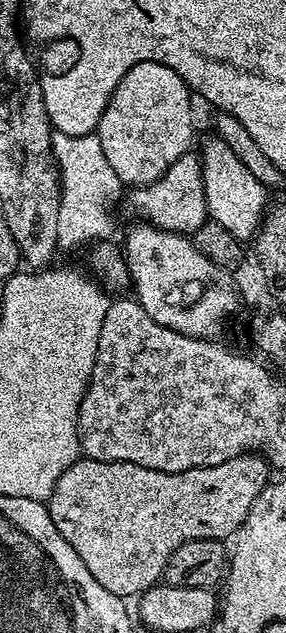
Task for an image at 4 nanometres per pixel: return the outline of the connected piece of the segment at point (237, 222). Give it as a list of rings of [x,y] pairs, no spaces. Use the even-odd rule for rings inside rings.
[[[212,138],[201,151],[203,166],[203,185],[205,186],[205,202],[210,219],[217,221],[233,238],[244,242],[250,241],[258,232],[268,211],[267,196],[269,190],[261,182],[253,178],[252,172],[233,154],[226,142],[220,138]]]

